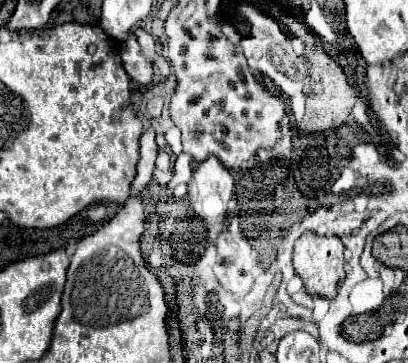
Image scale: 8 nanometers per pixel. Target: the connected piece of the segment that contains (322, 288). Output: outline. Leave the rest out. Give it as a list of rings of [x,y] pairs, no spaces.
[[[303,233],[297,241],[295,241],[295,251],[293,251],[293,265],[295,265],[295,271],[297,275],[303,279],[303,285],[305,289],[311,293],[311,295],[323,295],[327,299],[335,297],[337,295],[337,285],[339,281],[345,277],[345,271],[343,271],[343,243],[339,237],[331,235],[331,237],[325,237],[325,235],[317,235],[317,233]]]

